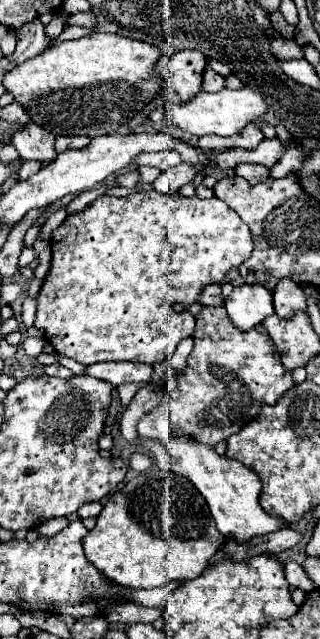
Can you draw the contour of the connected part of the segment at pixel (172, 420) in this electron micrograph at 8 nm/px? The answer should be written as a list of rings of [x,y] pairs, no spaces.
[[[225,306],[201,308],[195,316],[193,342],[195,348],[185,370],[175,376],[177,388],[165,392],[165,400],[139,420],[139,438],[157,440],[167,448],[173,438],[183,436],[213,448],[259,416],[263,404],[275,404],[293,386],[293,378],[283,370],[267,330],[261,324],[247,332],[235,328]]]

